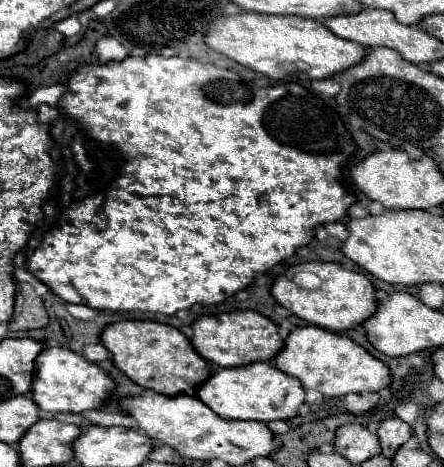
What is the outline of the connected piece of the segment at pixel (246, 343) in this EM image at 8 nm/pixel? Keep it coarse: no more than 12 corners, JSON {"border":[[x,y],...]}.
{"border":[[254,310],[202,316],[194,350],[222,368],[272,360],[278,326]]}

